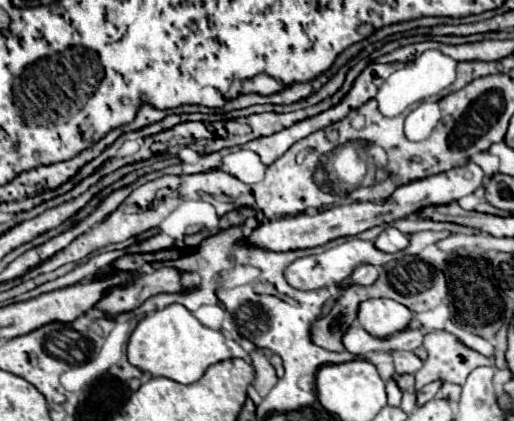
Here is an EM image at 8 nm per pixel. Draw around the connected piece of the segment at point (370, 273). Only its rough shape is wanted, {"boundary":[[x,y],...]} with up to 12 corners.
{"boundary":[[363,264],[341,282],[341,288],[369,286],[377,280],[377,268]]}

